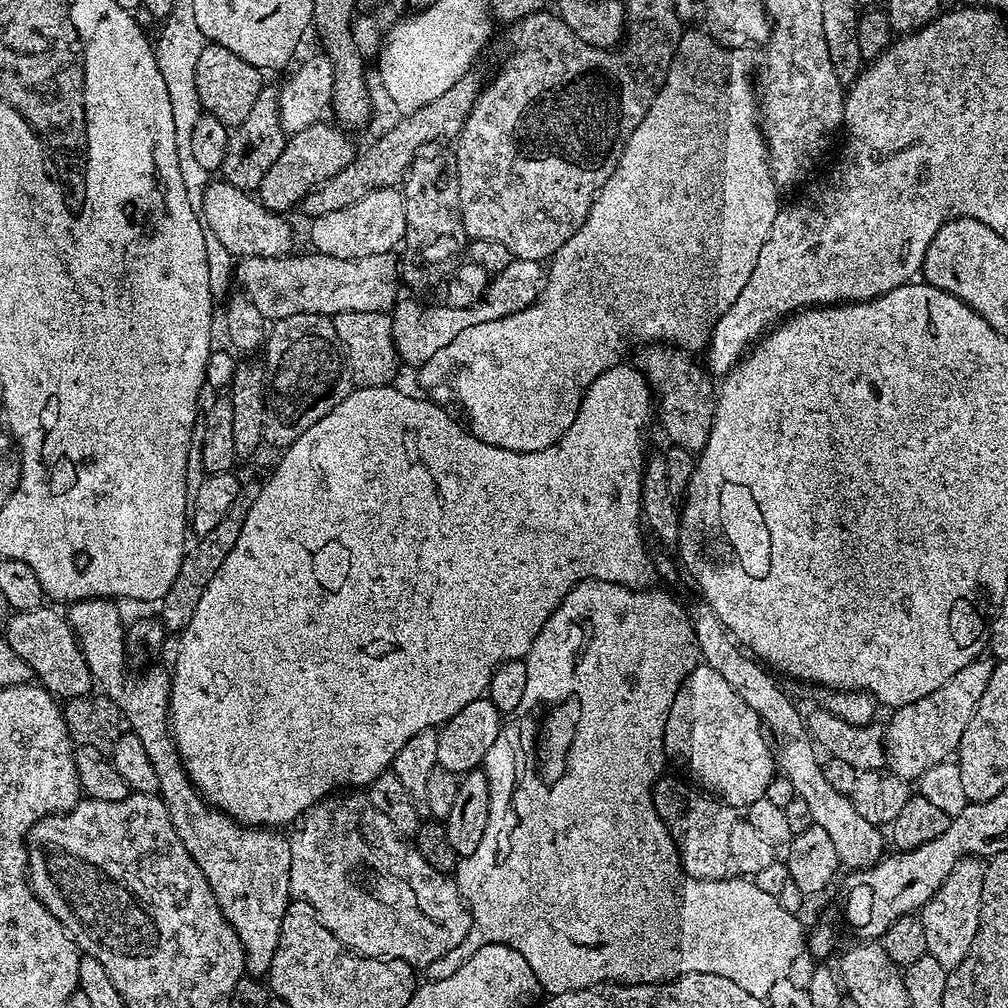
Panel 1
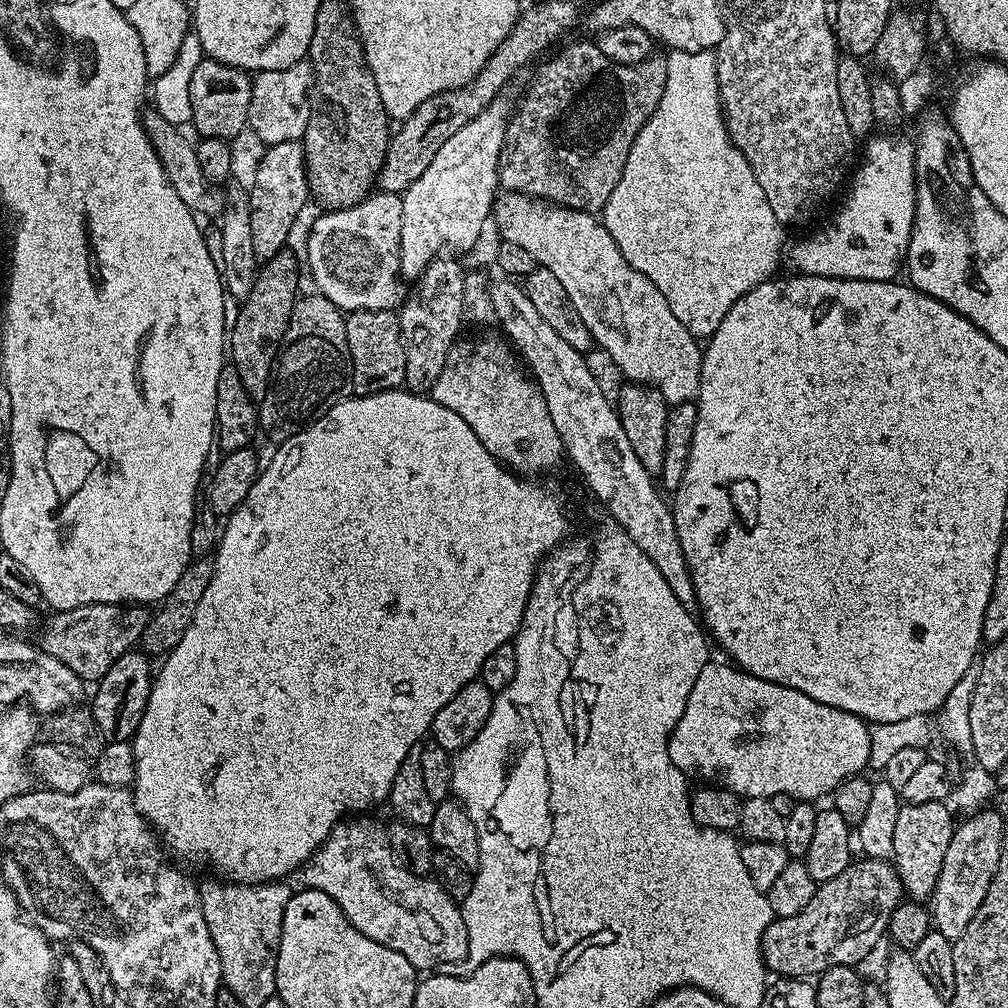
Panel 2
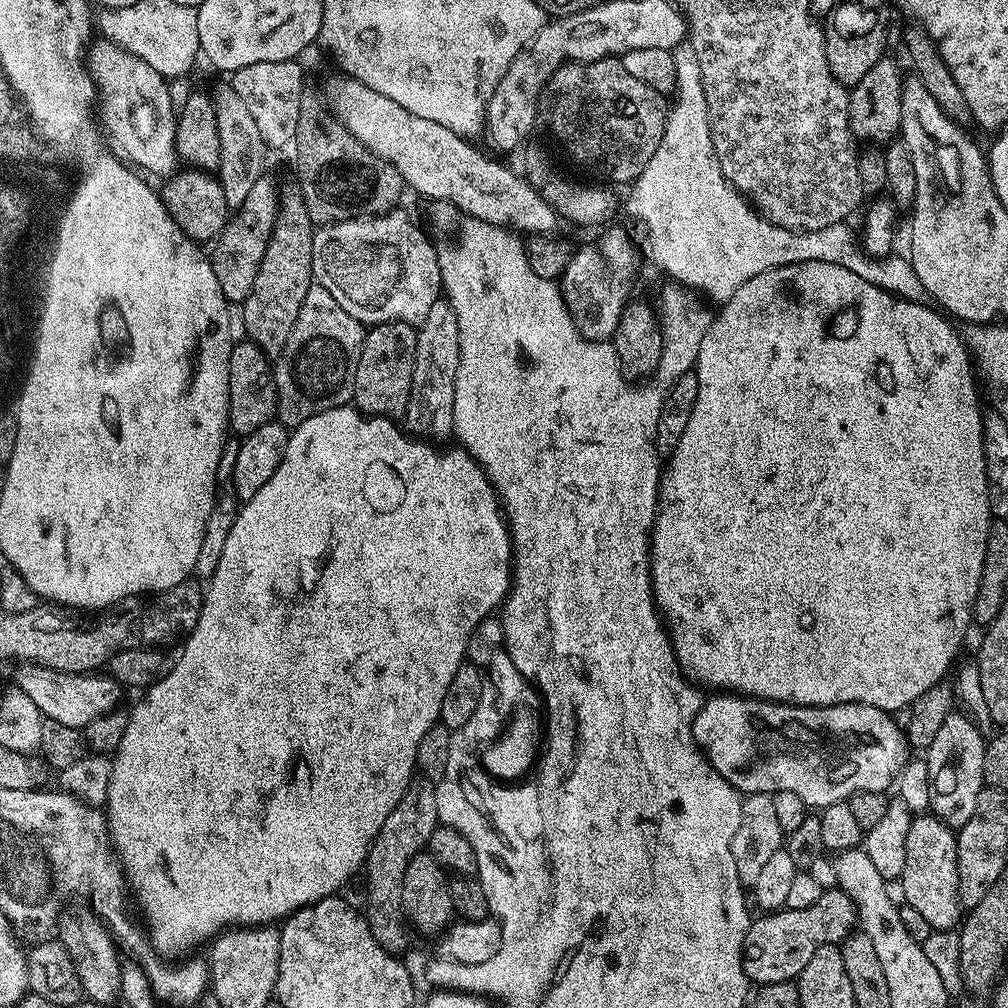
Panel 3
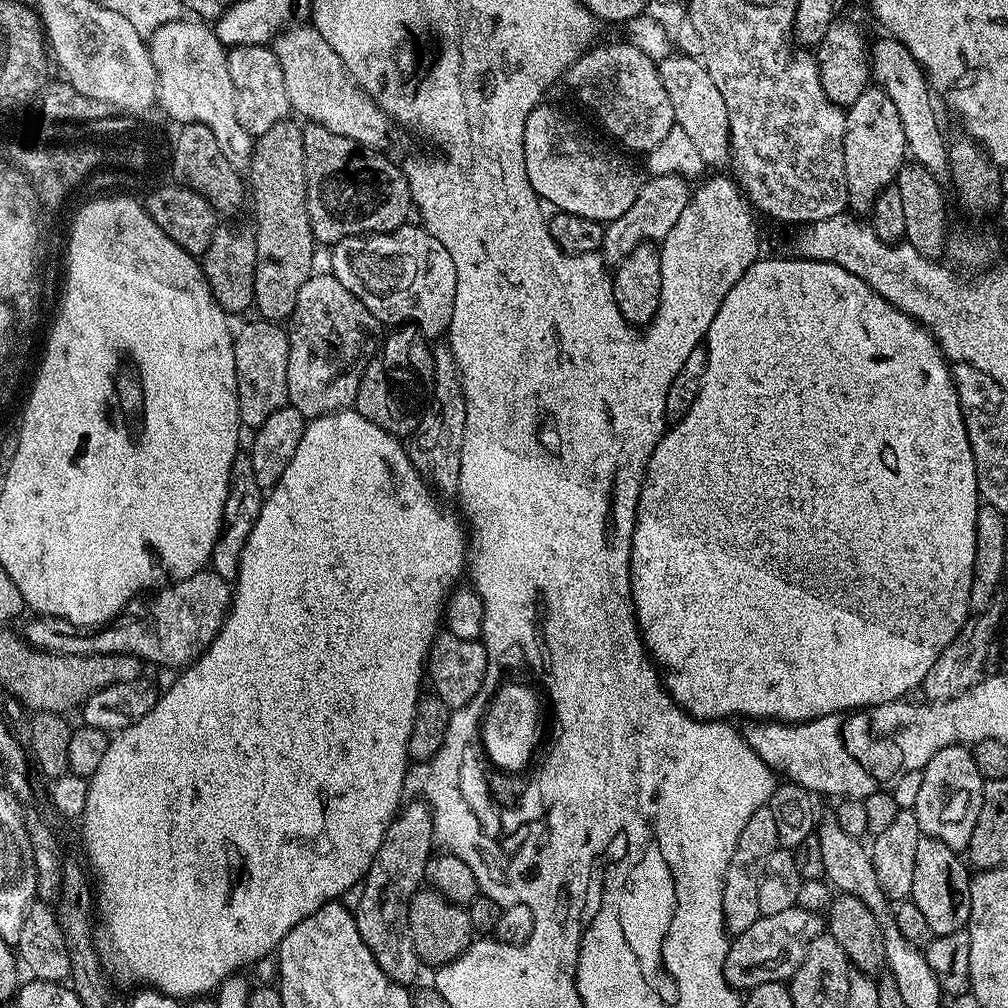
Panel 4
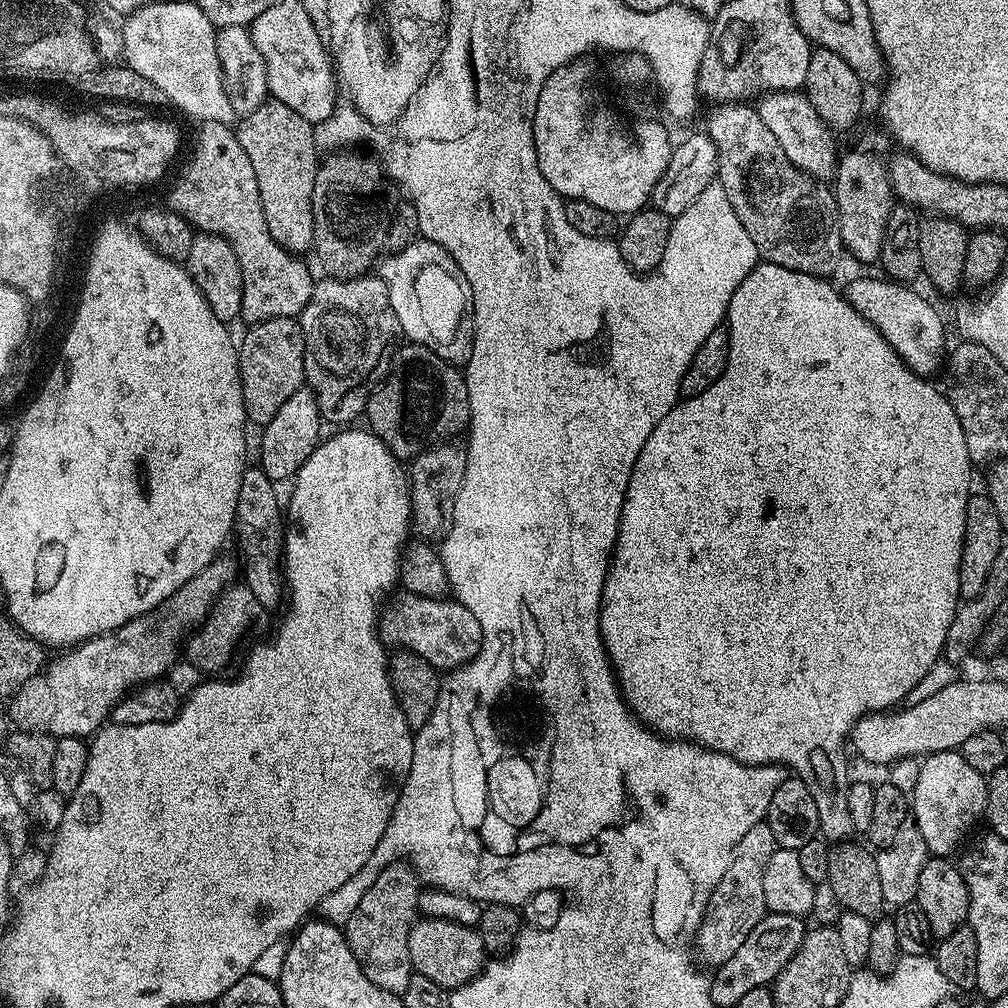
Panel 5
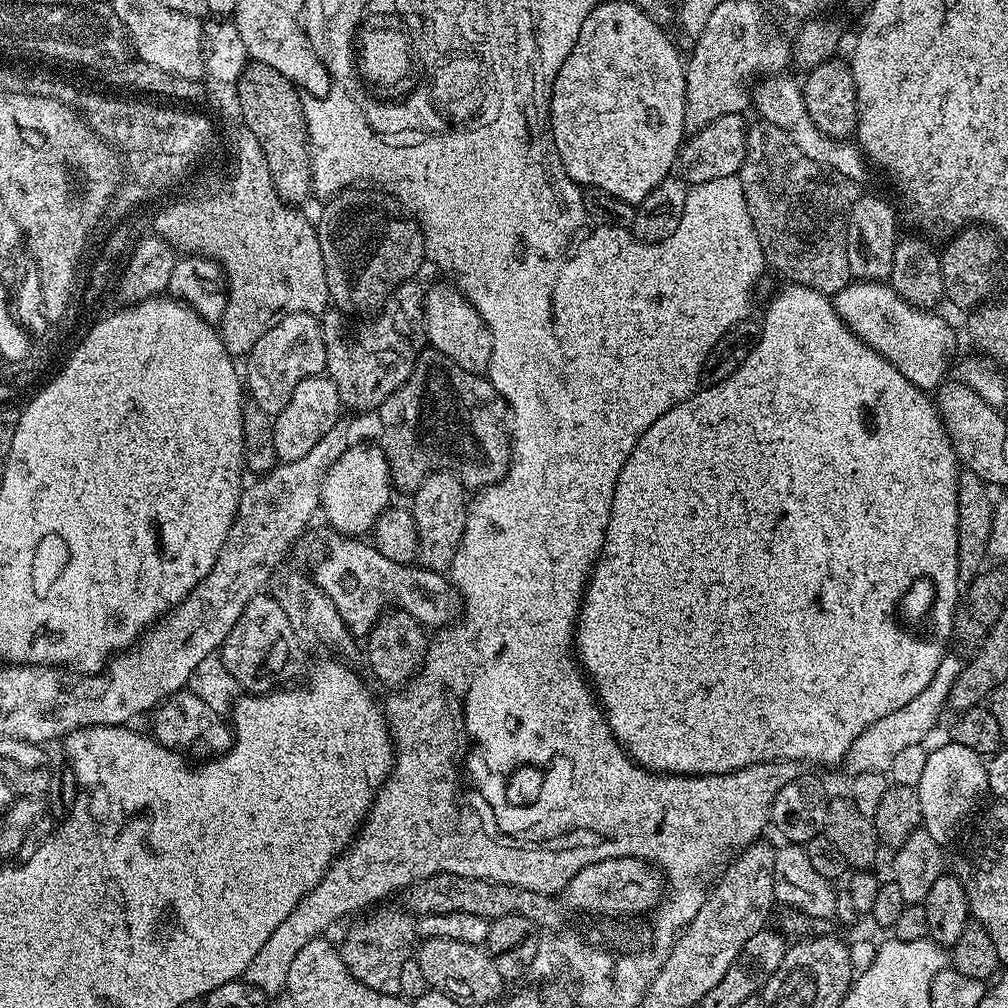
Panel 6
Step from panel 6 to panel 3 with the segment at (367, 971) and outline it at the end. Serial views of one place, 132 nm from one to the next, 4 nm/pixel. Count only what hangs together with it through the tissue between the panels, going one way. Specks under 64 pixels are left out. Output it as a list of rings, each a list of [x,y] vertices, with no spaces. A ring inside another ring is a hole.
[[[423,778],[413,779],[406,794],[402,794],[401,800],[398,801],[398,806],[394,806],[394,810],[390,810],[390,814],[372,846],[372,851],[368,853],[366,873],[368,872],[370,878],[370,886],[366,919],[376,941],[390,953],[403,953],[403,948],[408,944],[407,938],[404,937],[405,921],[402,919],[400,902],[402,878],[406,874],[408,860],[414,854],[427,849],[430,838],[439,824],[436,784]]]

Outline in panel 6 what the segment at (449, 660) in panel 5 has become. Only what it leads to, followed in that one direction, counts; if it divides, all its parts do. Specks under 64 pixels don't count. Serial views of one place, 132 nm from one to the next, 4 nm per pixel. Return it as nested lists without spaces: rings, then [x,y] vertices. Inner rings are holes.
[[[339,534],[310,536],[303,541],[303,571],[334,602],[353,637],[367,637],[389,610],[405,612],[428,630],[443,629],[457,619],[457,591],[445,573],[423,566],[395,564],[371,543],[363,544],[365,541],[360,538]]]

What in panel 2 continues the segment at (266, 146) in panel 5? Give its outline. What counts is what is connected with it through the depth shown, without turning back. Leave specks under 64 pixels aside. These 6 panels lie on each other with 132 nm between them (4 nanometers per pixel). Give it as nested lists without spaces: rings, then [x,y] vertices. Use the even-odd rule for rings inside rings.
[[[285,250],[267,261],[259,269],[254,290],[240,305],[236,316],[236,325],[230,328],[230,360],[239,370],[242,386],[259,402],[268,393],[274,375],[276,358],[280,354],[280,341],[286,334],[290,314],[298,299],[296,293],[296,260]]]

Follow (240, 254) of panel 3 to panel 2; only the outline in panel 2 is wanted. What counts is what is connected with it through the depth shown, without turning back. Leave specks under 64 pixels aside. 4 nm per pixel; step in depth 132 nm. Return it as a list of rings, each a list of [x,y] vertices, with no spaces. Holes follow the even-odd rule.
[[[301,141],[278,142],[267,145],[263,149],[264,157],[256,164],[256,173],[252,176],[252,193],[246,197],[250,208],[250,234],[254,238],[254,254],[257,261],[267,262],[278,253],[285,251],[288,235],[296,224],[296,215],[304,208],[304,203],[309,203],[308,171],[304,165],[304,145]]]

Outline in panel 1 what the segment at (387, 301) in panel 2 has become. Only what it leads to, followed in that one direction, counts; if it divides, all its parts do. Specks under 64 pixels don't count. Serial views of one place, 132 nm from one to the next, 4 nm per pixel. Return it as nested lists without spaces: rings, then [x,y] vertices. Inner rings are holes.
[[[399,187],[383,188],[366,194],[354,206],[346,206],[346,210],[334,210],[331,214],[322,214],[311,221],[312,248],[323,256],[333,256],[343,260],[360,260],[364,256],[377,256],[383,252],[392,252],[403,241],[406,230],[406,206],[404,193]]]

